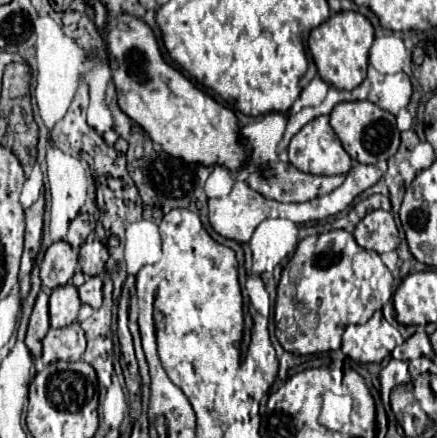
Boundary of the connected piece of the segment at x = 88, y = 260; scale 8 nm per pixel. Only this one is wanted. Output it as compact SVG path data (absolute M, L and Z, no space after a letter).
M89 238L79 250L79 264L85 276L99 276L105 272L105 262L109 258L107 246L95 238Z

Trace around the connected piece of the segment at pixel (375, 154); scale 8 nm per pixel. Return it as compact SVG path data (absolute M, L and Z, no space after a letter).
M369 100L337 104L331 112L331 126L333 126L335 134L339 136L347 154L355 162L361 162L361 164L387 162L387 158L391 158L397 152L399 142L401 142L401 136L399 136L397 124L395 124L395 116Z

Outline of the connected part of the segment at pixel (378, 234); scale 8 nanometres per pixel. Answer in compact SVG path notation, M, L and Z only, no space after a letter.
M367 212L353 234L357 234L357 244L361 248L373 250L377 254L391 252L397 248L397 226L391 212Z

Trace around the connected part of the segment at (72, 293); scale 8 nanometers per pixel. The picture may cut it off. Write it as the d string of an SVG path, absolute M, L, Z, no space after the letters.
M73 284L55 288L49 296L49 322L53 328L69 326L77 320L81 302L77 296L77 288Z

